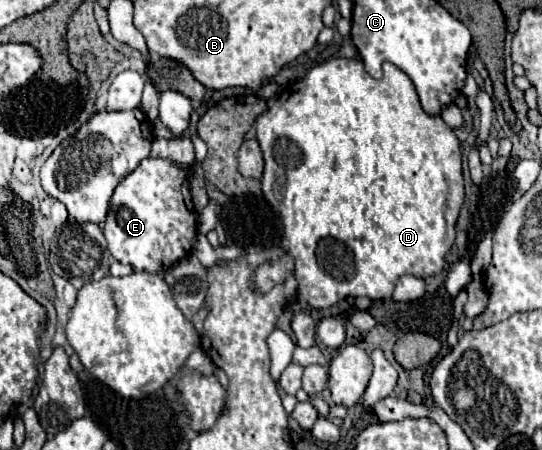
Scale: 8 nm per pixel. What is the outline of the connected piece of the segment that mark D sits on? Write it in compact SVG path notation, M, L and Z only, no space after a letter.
M334 58L316 68L312 68L300 82L288 86L278 100L256 120L256 138L264 154L264 176L262 176L262 192L270 206L280 214L284 224L284 248L296 260L296 282L302 298L312 308L328 308L348 296L368 296L372 300L390 298L394 292L394 284L400 276L412 274L418 278L428 278L432 274L442 272L446 264L446 254L454 242L454 224L458 220L458 212L464 202L464 180L462 180L462 154L460 144L454 130L442 120L428 116L418 100L416 88L412 80L396 66L388 64L384 78L372 78L360 60L350 58Z

